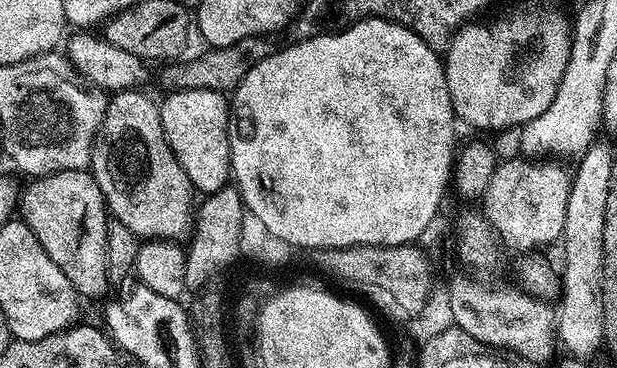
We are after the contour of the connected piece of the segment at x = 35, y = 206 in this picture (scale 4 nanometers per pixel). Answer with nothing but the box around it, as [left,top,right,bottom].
[20,171,111,299]

